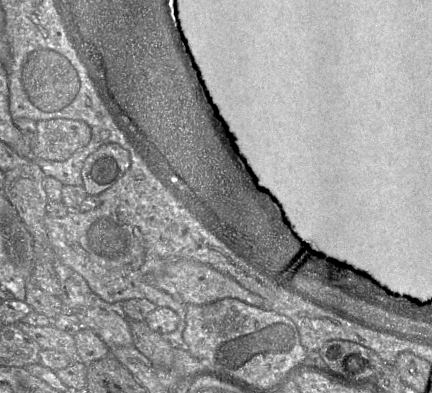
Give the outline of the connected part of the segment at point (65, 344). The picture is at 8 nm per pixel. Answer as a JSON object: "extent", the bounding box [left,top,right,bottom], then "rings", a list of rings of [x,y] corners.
{"extent":[16,321,78,361],"rings":[[[19,321],[16,325],[23,333],[34,339],[43,350],[56,350],[67,355],[72,361],[78,360],[73,335],[56,328],[53,324],[49,326],[31,326]]]}

